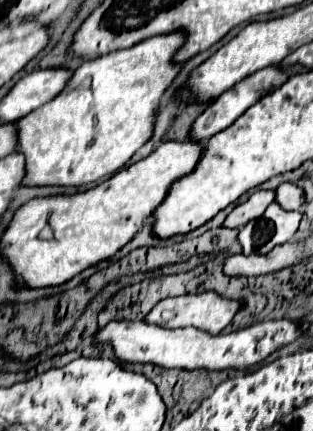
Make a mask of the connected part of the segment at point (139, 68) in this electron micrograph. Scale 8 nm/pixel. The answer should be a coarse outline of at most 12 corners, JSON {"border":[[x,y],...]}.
{"border":[[184,33],[84,61],[16,123],[24,187],[82,187],[152,137]]}

